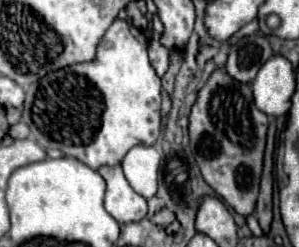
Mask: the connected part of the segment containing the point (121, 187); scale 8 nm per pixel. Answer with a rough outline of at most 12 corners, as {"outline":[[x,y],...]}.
{"outline":[[120,166],[98,170],[106,182],[106,212],[120,224],[146,216],[146,200]]}

